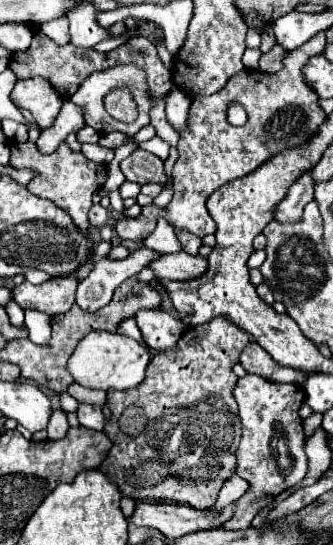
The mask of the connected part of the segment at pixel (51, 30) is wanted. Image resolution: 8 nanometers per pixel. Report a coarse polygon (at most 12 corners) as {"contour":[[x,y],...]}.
{"contour":[[66,16],[44,22],[40,30],[56,44],[70,42]]}

